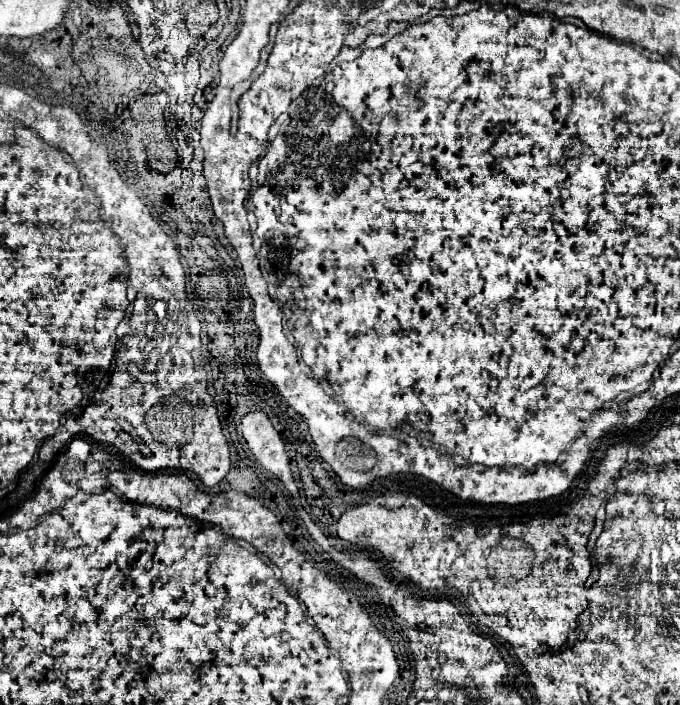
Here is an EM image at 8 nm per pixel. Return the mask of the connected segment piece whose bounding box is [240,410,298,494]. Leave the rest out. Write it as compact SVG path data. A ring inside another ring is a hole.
M262 410L248 412L242 418L240 426L242 426L242 436L246 438L248 448L254 452L256 460L268 472L278 476L292 494L296 494L298 488L296 488L296 482L290 470L288 454L284 450L284 440L272 426L270 418Z

